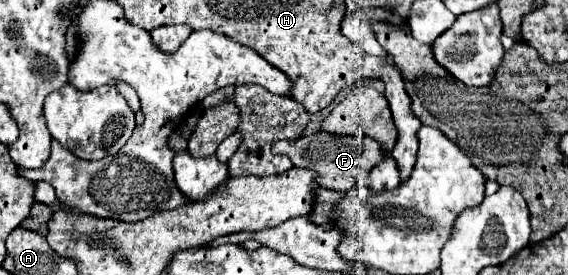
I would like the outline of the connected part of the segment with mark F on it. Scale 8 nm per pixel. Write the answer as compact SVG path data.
M319 131L311 137L301 137L299 141L277 141L275 153L285 153L291 157L295 167L311 169L315 171L317 185L333 191L349 191L355 185L365 185L367 183L367 173L377 167L381 161L387 159L387 153L381 149L381 145L371 139L363 137L363 133L357 135L333 135L327 131Z

